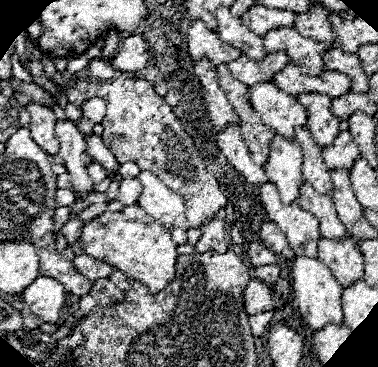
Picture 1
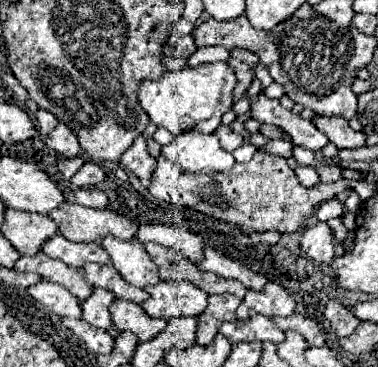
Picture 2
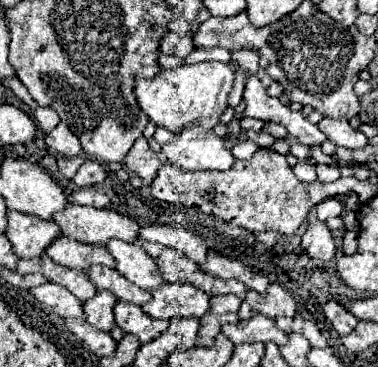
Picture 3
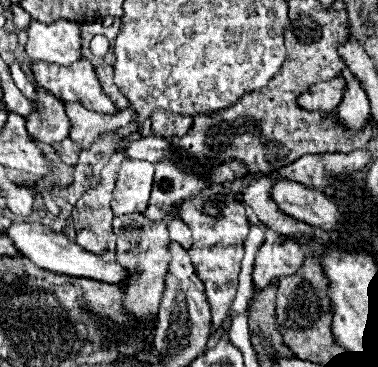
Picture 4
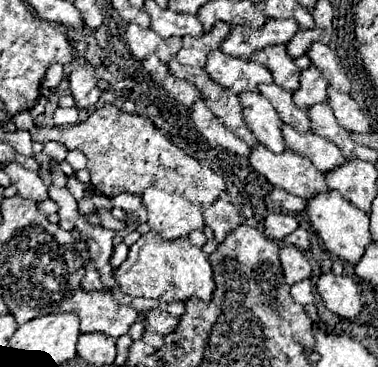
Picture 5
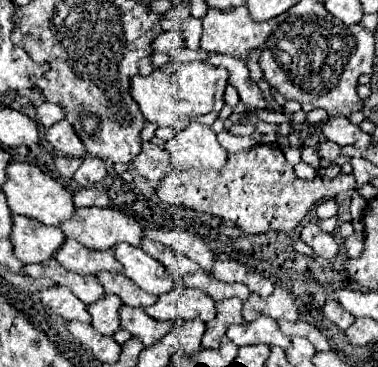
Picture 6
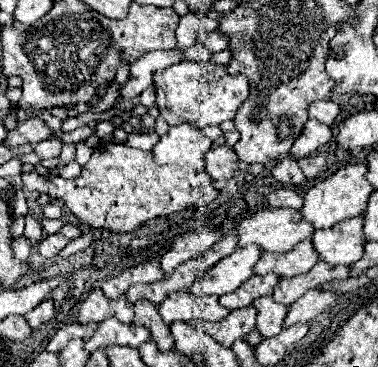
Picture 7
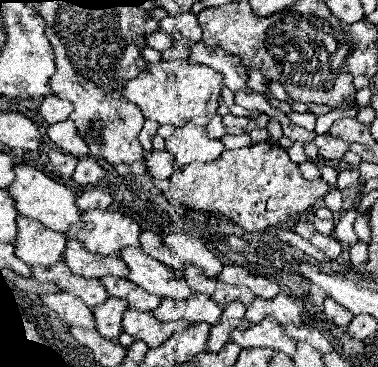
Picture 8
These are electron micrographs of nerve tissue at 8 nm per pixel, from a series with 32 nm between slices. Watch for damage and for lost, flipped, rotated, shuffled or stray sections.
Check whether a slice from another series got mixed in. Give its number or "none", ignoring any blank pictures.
4

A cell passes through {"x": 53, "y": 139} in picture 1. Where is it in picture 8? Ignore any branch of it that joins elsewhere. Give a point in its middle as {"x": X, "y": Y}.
{"x": 350, "y": 130}

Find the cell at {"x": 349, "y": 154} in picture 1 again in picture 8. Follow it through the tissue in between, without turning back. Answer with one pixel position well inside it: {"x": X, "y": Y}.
{"x": 109, "y": 318}

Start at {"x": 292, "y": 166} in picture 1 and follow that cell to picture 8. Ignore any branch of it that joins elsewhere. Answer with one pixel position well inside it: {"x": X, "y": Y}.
{"x": 153, "y": 277}

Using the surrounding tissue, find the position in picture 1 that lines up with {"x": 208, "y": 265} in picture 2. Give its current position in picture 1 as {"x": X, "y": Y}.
{"x": 228, "y": 109}

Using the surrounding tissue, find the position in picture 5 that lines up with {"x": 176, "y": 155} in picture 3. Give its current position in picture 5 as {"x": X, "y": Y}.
{"x": 192, "y": 215}

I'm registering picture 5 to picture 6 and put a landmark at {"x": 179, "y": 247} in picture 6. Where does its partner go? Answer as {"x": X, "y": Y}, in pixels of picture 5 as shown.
{"x": 219, "y": 126}

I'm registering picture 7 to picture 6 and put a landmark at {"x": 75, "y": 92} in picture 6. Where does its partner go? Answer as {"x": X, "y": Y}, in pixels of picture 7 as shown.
{"x": 302, "y": 92}

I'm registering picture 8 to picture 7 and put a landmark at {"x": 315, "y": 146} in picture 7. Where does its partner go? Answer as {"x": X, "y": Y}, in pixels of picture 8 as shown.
{"x": 62, "y": 146}

